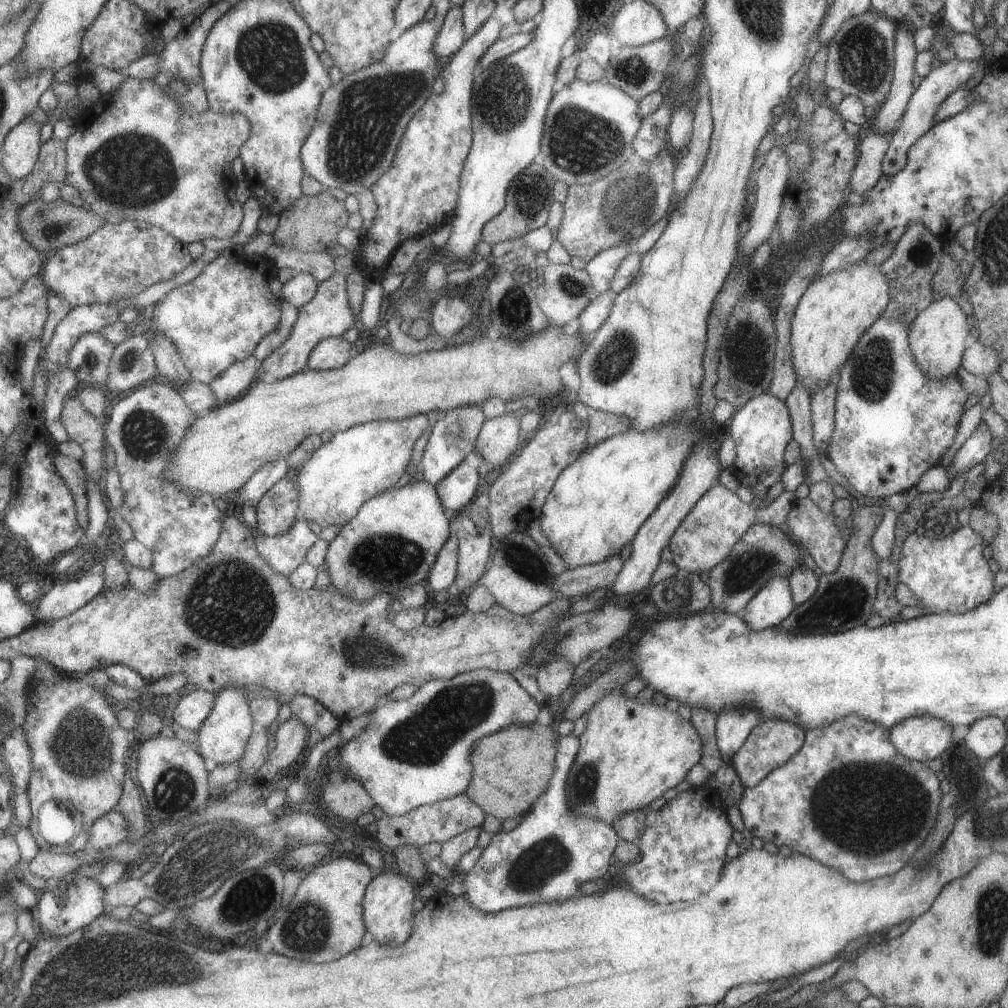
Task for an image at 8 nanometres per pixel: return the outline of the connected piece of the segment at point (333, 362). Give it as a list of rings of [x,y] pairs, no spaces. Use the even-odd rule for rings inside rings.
[[[343,337],[323,340],[311,354],[309,368],[317,371],[339,370],[352,360],[358,347]]]

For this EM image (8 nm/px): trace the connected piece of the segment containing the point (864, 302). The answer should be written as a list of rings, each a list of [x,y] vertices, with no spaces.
[[[863,261],[855,262],[846,269],[829,273],[809,282],[791,317],[789,344],[794,378],[800,381],[810,396],[822,389],[824,385],[837,382],[848,354],[851,354],[852,348],[864,330],[867,330],[882,316],[888,303],[888,286],[879,266],[864,264]]]

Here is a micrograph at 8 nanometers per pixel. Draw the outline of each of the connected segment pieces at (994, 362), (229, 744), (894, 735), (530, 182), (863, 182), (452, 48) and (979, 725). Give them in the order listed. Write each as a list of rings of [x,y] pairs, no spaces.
[[[970,340],[962,352],[960,366],[975,376],[987,376],[999,370],[1000,360],[996,351],[983,346],[978,340]]]
[[[229,687],[217,693],[214,710],[199,730],[197,749],[211,765],[229,765],[246,753],[256,726],[244,689]]]
[[[917,715],[896,722],[888,730],[888,737],[900,755],[925,763],[945,757],[945,750],[952,743],[951,729],[952,726],[941,719]]]
[[[539,160],[529,165],[519,173],[511,183],[507,195],[506,208],[492,218],[484,228],[484,240],[489,244],[497,244],[503,240],[513,240],[545,226],[550,221],[551,207],[554,197],[554,185],[551,184],[551,176],[547,176],[546,166]]]
[[[877,131],[869,132],[861,139],[858,157],[848,182],[851,191],[861,195],[875,186],[877,179],[882,175],[882,158],[889,141],[890,136],[887,138]]]
[[[455,5],[448,12],[434,49],[439,58],[447,58],[451,54],[458,53],[465,41],[464,5]]]
[[[986,716],[968,726],[964,742],[977,758],[985,761],[1003,748],[1005,738],[1005,723],[1000,718]]]

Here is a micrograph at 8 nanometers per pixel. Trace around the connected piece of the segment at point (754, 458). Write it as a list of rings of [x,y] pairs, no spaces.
[[[765,392],[744,402],[744,405],[731,415],[727,425],[736,452],[734,463],[729,466],[730,474],[734,475],[742,486],[749,488],[755,499],[761,498],[773,483],[780,481],[786,467],[784,450],[792,439],[787,407],[782,400]]]

